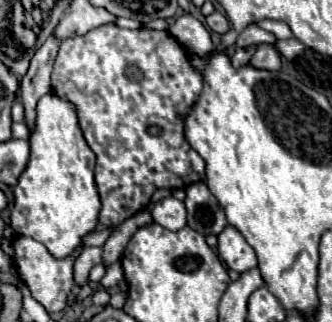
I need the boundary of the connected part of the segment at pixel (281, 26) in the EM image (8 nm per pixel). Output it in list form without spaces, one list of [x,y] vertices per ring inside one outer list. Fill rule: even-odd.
[[[265,19],[265,21],[259,21],[257,25],[259,25],[261,29],[265,29],[265,31],[269,31],[269,33],[273,33],[277,39],[291,39],[291,37],[293,37],[291,29],[289,29],[283,21],[271,21],[271,19]]]

